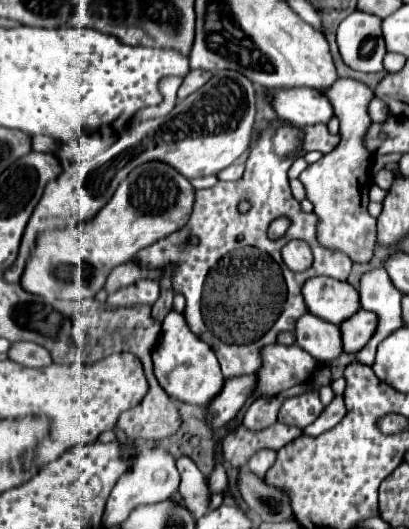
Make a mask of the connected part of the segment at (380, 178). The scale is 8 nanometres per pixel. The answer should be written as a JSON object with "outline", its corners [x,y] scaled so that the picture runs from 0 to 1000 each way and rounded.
{"outline":[[[936,318],[917,333],[914,346],[932,357],[949,359],[961,346],[961,338],[961,325],[946,318]]]}

